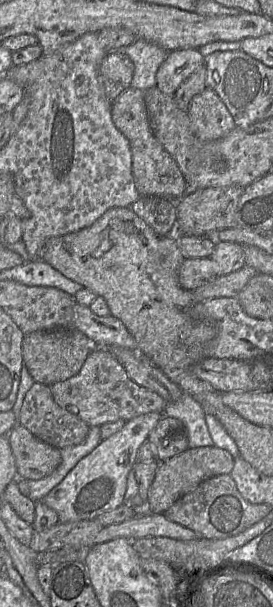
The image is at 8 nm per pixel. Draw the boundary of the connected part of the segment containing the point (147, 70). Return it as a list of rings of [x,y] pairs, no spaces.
[[[143,39],[115,51],[126,54],[134,65],[133,88],[146,91],[156,86],[156,74],[169,51]]]

